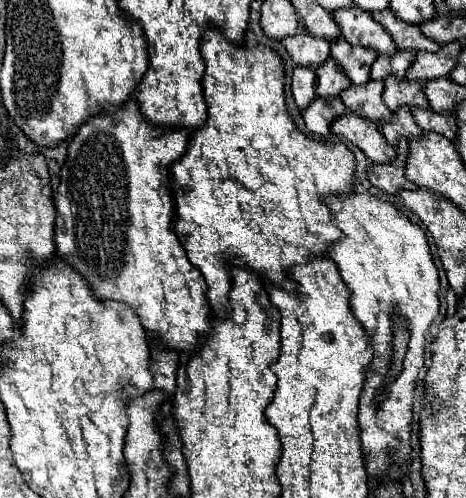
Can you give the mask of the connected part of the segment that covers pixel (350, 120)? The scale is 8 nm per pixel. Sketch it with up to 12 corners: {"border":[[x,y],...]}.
{"border":[[354,112],[334,120],[332,134],[376,164],[396,156],[380,128]]}

